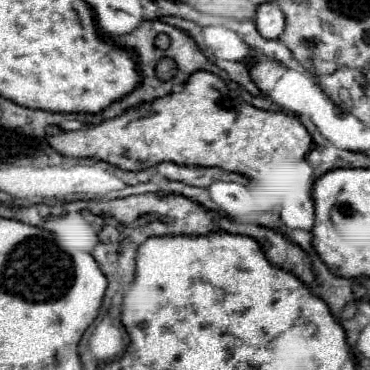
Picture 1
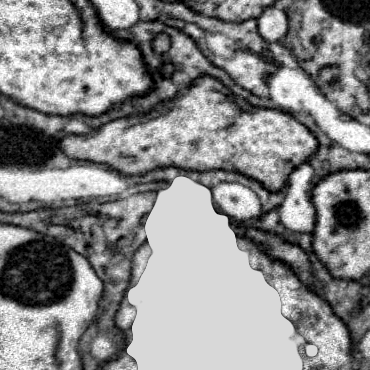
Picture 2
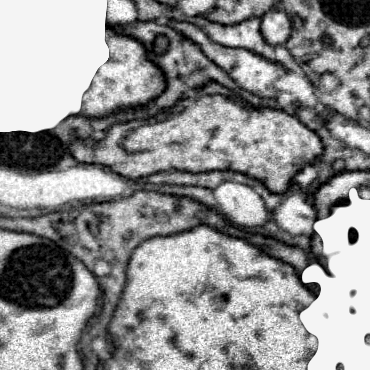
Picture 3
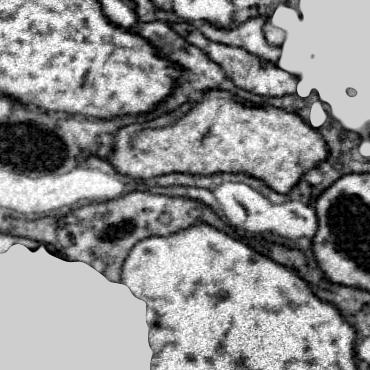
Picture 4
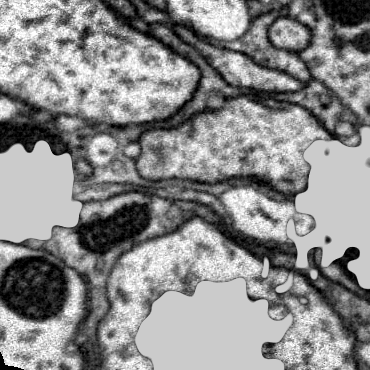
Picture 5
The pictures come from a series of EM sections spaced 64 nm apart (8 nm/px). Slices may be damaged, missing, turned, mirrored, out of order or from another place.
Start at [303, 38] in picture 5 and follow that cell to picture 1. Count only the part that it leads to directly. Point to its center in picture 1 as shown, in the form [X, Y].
[270, 20]

